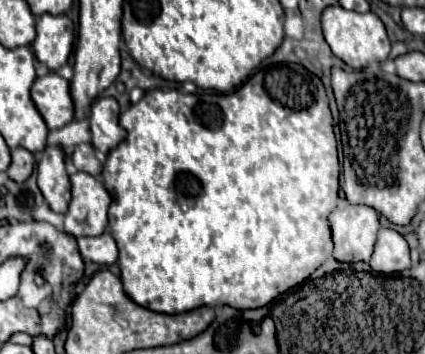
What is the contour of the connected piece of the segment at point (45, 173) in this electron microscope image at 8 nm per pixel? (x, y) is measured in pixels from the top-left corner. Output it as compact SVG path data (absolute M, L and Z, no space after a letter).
M49 145L39 157L37 185L51 211L65 215L71 199L71 185L65 171L65 157L59 145Z

